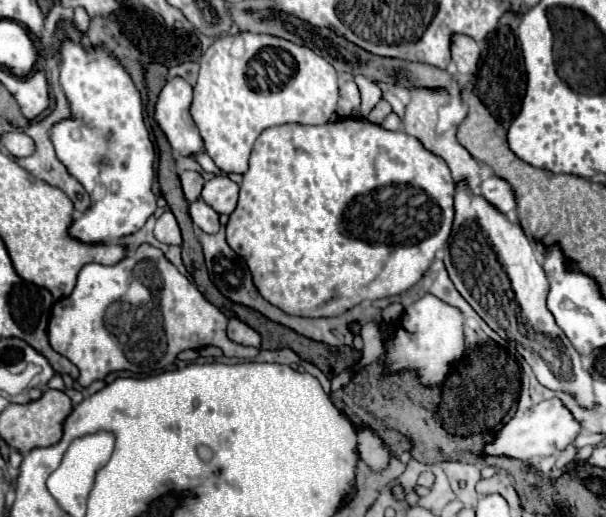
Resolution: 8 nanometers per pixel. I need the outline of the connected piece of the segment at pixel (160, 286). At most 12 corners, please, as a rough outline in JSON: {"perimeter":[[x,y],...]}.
{"perimeter":[[161,251],[87,263],[53,305],[51,347],[89,387],[225,357],[227,317]]}

